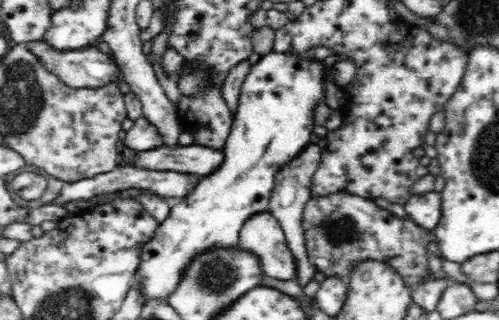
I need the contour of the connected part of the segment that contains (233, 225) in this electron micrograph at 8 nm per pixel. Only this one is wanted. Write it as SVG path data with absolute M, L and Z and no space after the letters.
M268 50L260 55L256 63L250 64L240 93L236 111L232 114L232 123L226 143L223 147L221 162L208 174L201 178L198 185L188 196L174 201L168 215L161 219L153 229L151 238L144 243L141 260L137 269L142 274L142 290L148 296L166 297L175 286L181 267L189 257L202 248L212 244L235 244L239 233L253 215L268 211L269 202L279 171L295 161L306 147L315 142L316 109L324 103L326 87L338 83L336 56L328 59L308 57L306 52L296 50Z

